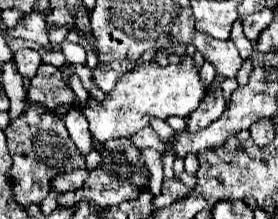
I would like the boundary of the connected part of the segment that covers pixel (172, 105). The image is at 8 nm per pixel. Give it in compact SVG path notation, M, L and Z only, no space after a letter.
M184 54L182 64L178 66L158 66L156 62L142 62L118 80L116 88L106 94L104 102L88 100L88 106L82 108L82 112L90 120L90 132L94 140L108 142L112 138L130 138L138 130L146 128L152 118L188 118L190 112L196 110L196 106L202 102L204 94L208 94L208 90L210 86L202 84L200 68L194 64L194 58Z

